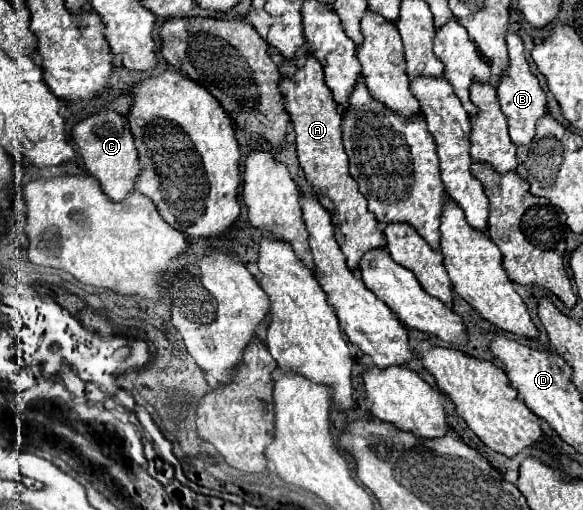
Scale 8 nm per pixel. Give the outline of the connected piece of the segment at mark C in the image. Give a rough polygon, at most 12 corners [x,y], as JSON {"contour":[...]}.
{"contour":[[111,110],[83,118],[71,136],[111,200],[139,172],[127,120]]}

